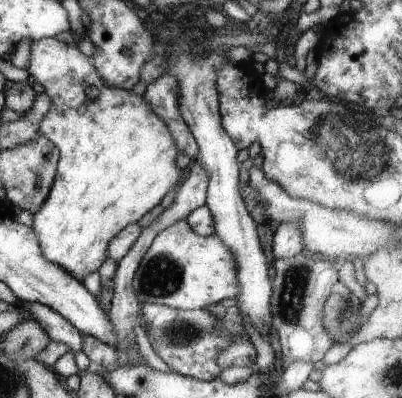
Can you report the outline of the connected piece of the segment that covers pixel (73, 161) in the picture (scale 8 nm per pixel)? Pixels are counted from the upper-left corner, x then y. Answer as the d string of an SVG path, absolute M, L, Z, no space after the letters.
M54 37L32 42L27 71L31 84L40 84L51 99L52 107L39 132L59 151L54 181L46 201L34 213L31 228L43 258L82 281L107 260L110 242L126 226L139 222L159 206L167 192L180 184L185 172L175 164L179 151L165 123L153 114L142 96L103 84L91 58L82 54L76 44L68 46Z

